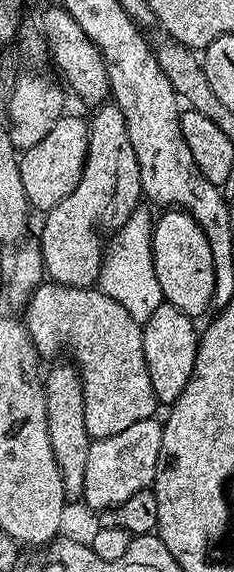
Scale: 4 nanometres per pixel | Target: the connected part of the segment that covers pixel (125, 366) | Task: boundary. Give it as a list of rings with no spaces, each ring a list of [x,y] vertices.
[[[45,281],[31,295],[35,303],[28,300],[25,307],[31,311],[31,324],[27,334],[36,352],[43,355],[55,355],[64,347],[71,356],[70,362],[79,370],[83,382],[83,400],[85,401],[85,429],[92,440],[113,437],[113,433],[121,433],[129,429],[129,425],[137,425],[137,421],[145,421],[156,414],[157,400],[153,393],[153,381],[149,381],[149,369],[145,365],[145,345],[143,344],[143,328],[133,317],[129,317],[113,297],[104,291],[89,287],[67,287],[59,283]]]

